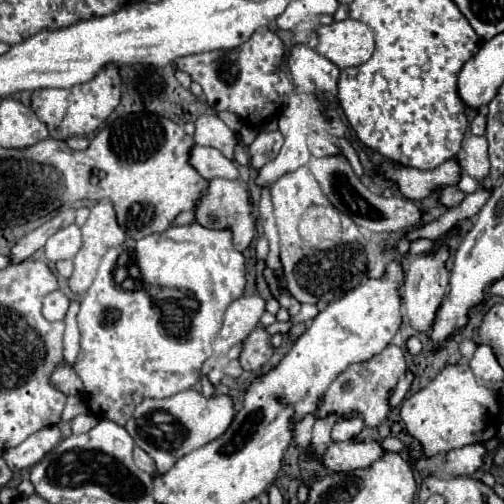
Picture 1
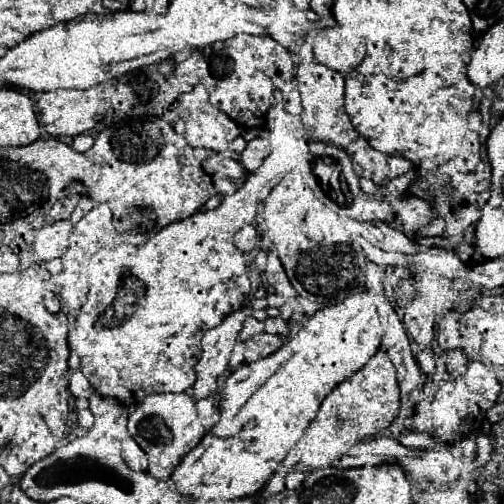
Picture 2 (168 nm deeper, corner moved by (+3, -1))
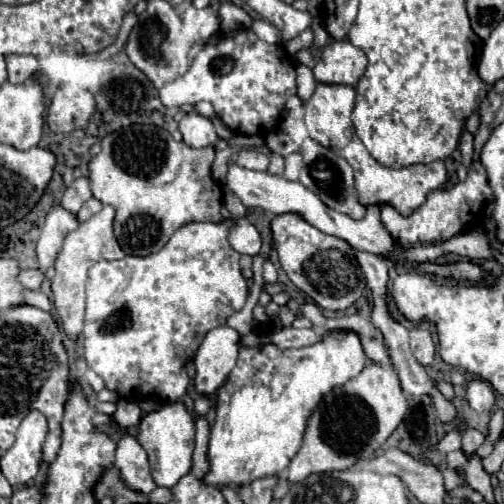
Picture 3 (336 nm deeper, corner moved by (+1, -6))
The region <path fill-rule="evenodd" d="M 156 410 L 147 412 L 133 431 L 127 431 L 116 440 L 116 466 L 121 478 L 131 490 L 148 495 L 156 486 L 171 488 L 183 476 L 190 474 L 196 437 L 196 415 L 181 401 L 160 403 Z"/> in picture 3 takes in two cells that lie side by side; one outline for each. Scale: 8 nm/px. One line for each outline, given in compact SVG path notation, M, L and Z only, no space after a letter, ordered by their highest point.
M181 401L160 403L156 410L147 412L134 428L139 444L147 452L151 477L156 486L171 488L183 476L190 474L196 437L196 415Z
M127 431L116 440L116 466L121 478L131 490L137 490L148 495L156 488L151 477L148 455L139 444L135 432Z

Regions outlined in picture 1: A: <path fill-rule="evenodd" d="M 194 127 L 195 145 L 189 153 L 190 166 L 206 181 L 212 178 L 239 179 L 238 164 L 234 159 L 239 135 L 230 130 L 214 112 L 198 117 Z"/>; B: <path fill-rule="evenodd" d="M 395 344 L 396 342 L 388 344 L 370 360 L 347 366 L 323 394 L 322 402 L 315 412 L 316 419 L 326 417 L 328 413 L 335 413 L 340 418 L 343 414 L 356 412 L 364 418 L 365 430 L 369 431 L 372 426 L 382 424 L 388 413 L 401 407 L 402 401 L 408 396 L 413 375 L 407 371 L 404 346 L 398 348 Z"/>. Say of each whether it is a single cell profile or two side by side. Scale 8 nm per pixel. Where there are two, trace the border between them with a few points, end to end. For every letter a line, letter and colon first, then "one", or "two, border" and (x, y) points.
A: two, border (195, 144), (215, 147), (225, 157), (234, 161)
B: two, border (407, 371), (397, 381), (388, 396), (388, 405), (392, 410)

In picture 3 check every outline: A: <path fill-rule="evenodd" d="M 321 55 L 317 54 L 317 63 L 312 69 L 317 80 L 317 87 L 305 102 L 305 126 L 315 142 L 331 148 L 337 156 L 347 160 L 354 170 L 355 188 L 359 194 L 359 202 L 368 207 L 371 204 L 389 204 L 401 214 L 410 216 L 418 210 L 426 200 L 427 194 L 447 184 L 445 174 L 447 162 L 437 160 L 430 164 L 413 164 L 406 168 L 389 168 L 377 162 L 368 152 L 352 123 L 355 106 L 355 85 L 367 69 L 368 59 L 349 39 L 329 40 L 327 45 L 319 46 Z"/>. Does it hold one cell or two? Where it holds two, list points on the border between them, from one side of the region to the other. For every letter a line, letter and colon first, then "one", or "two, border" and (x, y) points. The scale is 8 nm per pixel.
A: two, border (317, 82), (347, 83), (353, 87)

